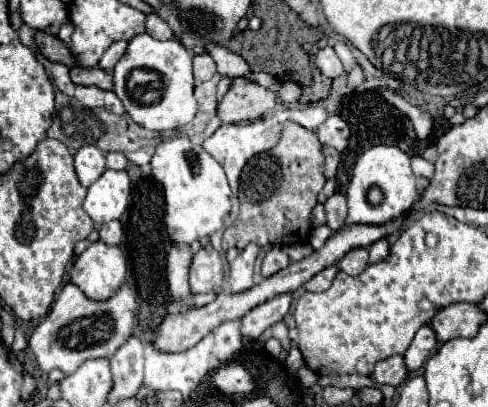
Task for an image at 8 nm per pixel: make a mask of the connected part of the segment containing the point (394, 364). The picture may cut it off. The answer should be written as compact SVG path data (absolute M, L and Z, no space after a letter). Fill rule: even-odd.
M390 356L386 360L376 362L372 370L372 378L376 380L376 384L400 386L408 378L408 370L402 364L402 356Z

